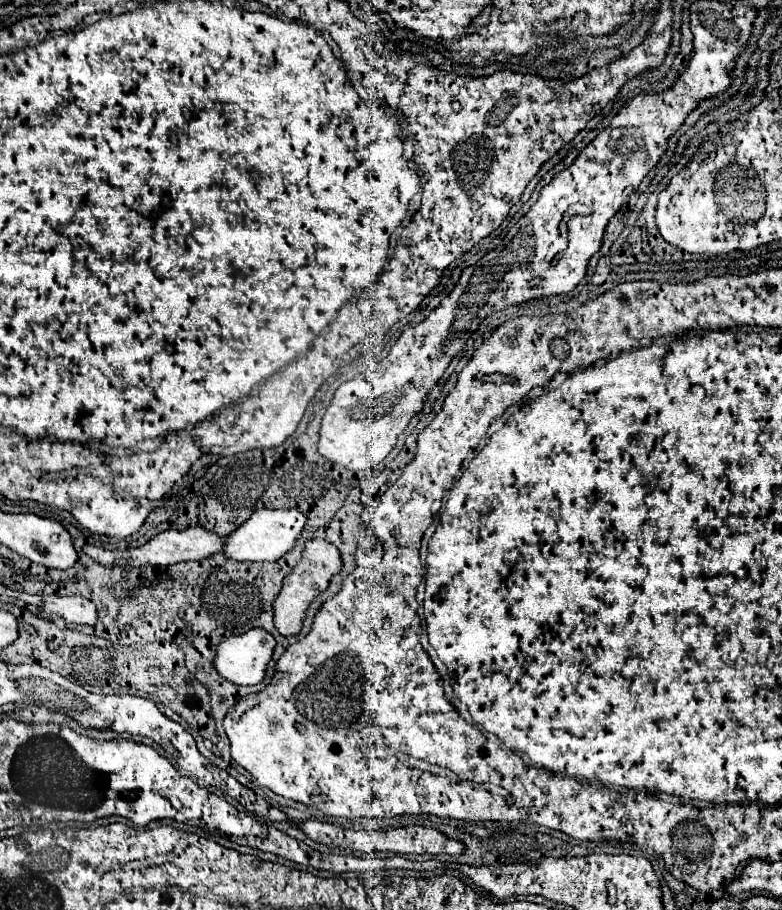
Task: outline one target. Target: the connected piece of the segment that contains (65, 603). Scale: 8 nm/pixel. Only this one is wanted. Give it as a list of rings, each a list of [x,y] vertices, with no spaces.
[[[42,597],[40,601],[40,611],[60,615],[68,623],[94,627],[98,621],[96,607],[86,597]]]

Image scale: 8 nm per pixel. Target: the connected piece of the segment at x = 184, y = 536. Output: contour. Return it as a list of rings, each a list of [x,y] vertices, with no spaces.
[[[190,527],[186,531],[164,531],[160,535],[156,535],[154,539],[150,539],[146,545],[136,547],[136,549],[126,549],[126,551],[108,551],[108,549],[100,549],[100,547],[92,547],[86,545],[82,551],[94,559],[96,563],[104,565],[104,567],[112,567],[112,565],[132,565],[132,567],[142,567],[142,565],[156,565],[156,567],[166,567],[172,563],[180,563],[180,561],[198,561],[204,559],[208,555],[220,553],[220,549],[224,547],[224,537],[214,535],[202,527]]]

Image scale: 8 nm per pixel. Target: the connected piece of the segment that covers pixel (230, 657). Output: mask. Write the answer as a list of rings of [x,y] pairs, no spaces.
[[[264,629],[230,635],[216,647],[214,669],[230,683],[256,685],[264,677],[274,645],[274,637]]]

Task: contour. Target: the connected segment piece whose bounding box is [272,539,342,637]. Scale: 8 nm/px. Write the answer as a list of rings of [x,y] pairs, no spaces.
[[[310,539],[304,545],[304,553],[302,559],[296,563],[296,567],[292,569],[292,573],[288,577],[284,577],[282,581],[282,589],[276,595],[274,603],[272,603],[272,613],[274,613],[274,627],[280,635],[298,635],[302,629],[302,617],[306,613],[308,603],[328,587],[328,581],[332,575],[336,575],[342,567],[340,561],[340,553],[338,549],[324,541],[324,539]]]

